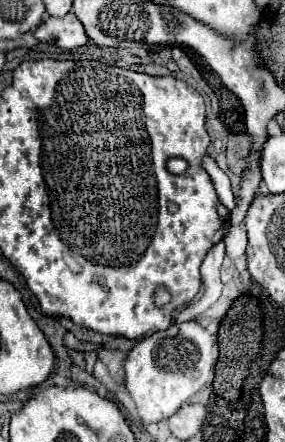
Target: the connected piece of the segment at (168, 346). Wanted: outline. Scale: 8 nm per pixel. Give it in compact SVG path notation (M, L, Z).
M198 321L170 325L166 331L156 331L144 337L128 353L124 363L126 389L132 395L142 421L162 421L174 415L174 409L188 403L206 379L214 373L218 359L218 341Z

